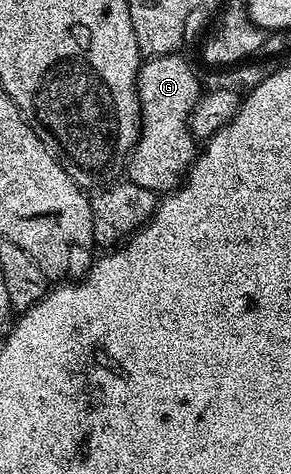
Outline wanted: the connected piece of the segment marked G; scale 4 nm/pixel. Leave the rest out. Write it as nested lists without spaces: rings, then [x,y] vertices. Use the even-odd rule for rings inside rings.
[[[179,53],[153,55],[139,65],[139,140],[125,160],[125,175],[130,182],[156,193],[170,193],[184,182],[197,154],[197,140],[191,134],[191,114],[201,94],[201,75],[183,57]]]

